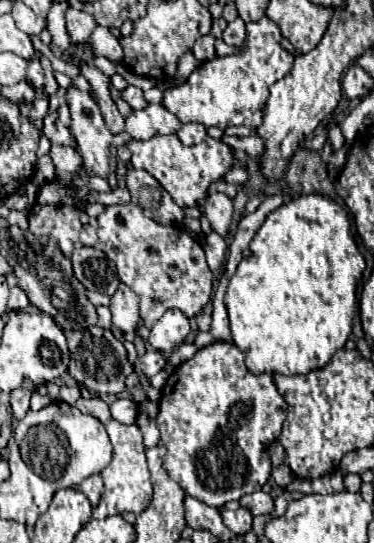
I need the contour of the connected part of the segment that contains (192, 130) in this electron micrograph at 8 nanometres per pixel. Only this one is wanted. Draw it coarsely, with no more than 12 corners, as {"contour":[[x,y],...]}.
{"contour":[[182,124],[178,138],[192,146],[206,140],[202,124]]}

